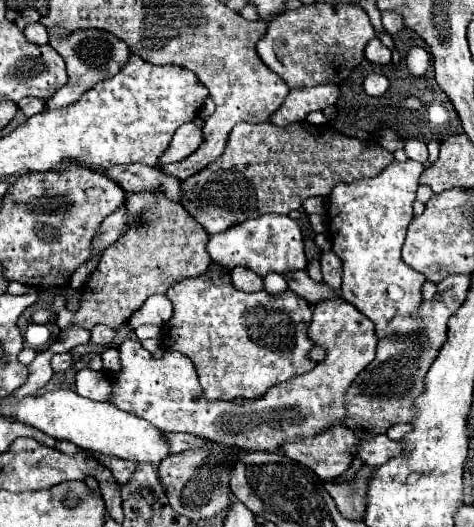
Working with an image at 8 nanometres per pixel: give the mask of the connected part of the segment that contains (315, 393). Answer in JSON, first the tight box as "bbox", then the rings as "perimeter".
{"bbox":[103,301,377,451],"perimeter":[[[323,301],[313,305],[311,337],[327,349],[325,361],[315,369],[271,387],[265,397],[251,403],[211,401],[203,395],[191,359],[179,351],[165,351],[163,357],[151,357],[139,339],[125,339],[119,347],[121,371],[103,371],[111,383],[109,403],[133,413],[161,431],[185,431],[197,437],[235,445],[251,451],[279,451],[287,441],[311,437],[345,417],[345,391],[361,369],[375,359],[377,337],[373,323],[347,301]]]}

